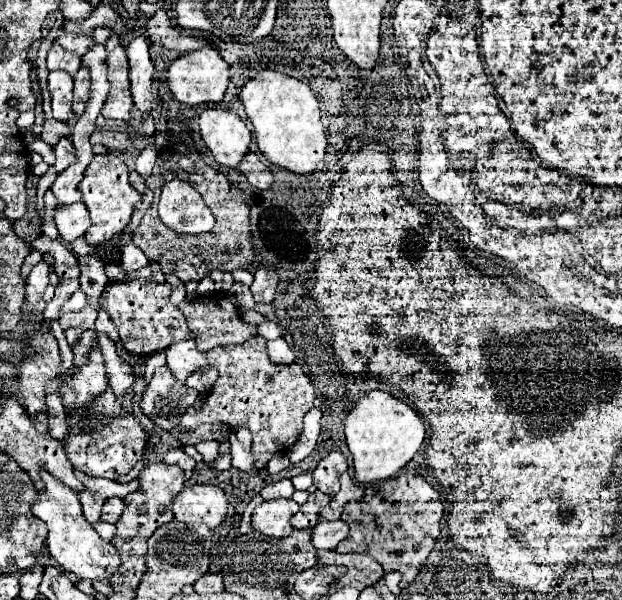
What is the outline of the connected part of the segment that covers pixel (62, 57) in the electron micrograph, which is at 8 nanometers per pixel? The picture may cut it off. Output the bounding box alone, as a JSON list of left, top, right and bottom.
[47,40,81,76]

